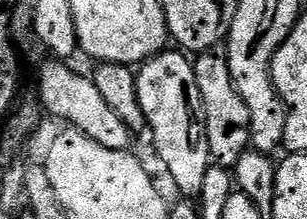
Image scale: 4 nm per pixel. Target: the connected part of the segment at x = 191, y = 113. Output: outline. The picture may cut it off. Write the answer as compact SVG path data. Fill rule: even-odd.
M161 52L153 56L135 72L135 102L140 102L140 111L154 135L156 151L171 170L181 194L196 197L202 189L207 169L212 165L209 141L206 137L205 113L201 90L193 62L183 52Z

